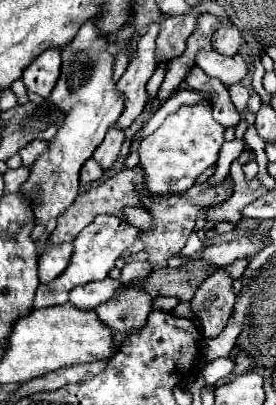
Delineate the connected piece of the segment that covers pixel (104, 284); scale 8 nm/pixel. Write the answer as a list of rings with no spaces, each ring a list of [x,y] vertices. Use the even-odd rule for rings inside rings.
[[[106,277],[102,281],[94,281],[94,283],[88,283],[88,285],[74,287],[70,291],[70,303],[78,309],[94,309],[100,303],[110,301],[120,285],[122,283],[118,279]]]

